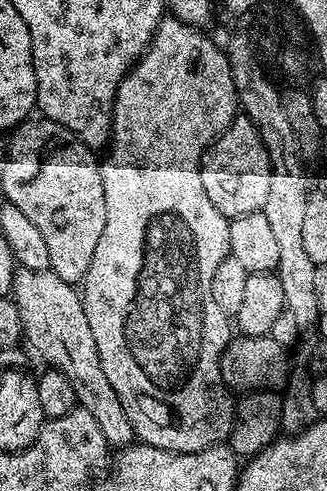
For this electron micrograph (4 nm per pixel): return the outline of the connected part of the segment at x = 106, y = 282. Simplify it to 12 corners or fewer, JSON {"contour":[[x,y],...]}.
{"contour":[[163,17],[118,87],[80,284],[135,436],[229,436],[230,57]]}

